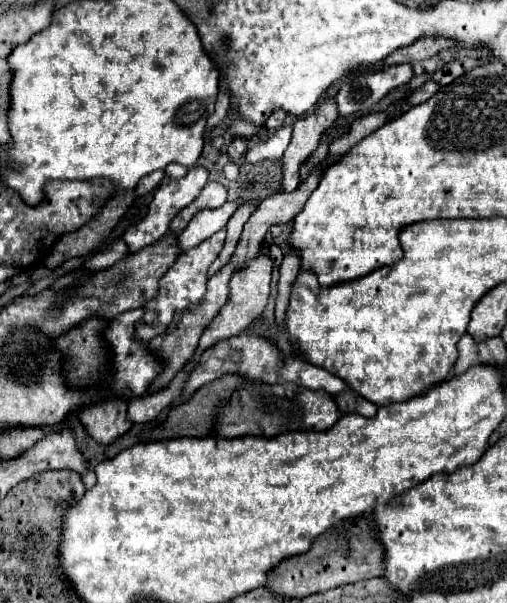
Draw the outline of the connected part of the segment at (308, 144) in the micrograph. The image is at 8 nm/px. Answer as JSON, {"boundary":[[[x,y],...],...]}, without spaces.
{"boundary":[[[327,98],[309,116],[299,118],[293,124],[291,144],[281,158],[283,192],[293,192],[299,186],[299,164],[319,146],[321,134],[329,130],[337,122],[337,118],[339,112],[335,108],[335,98]]]}

